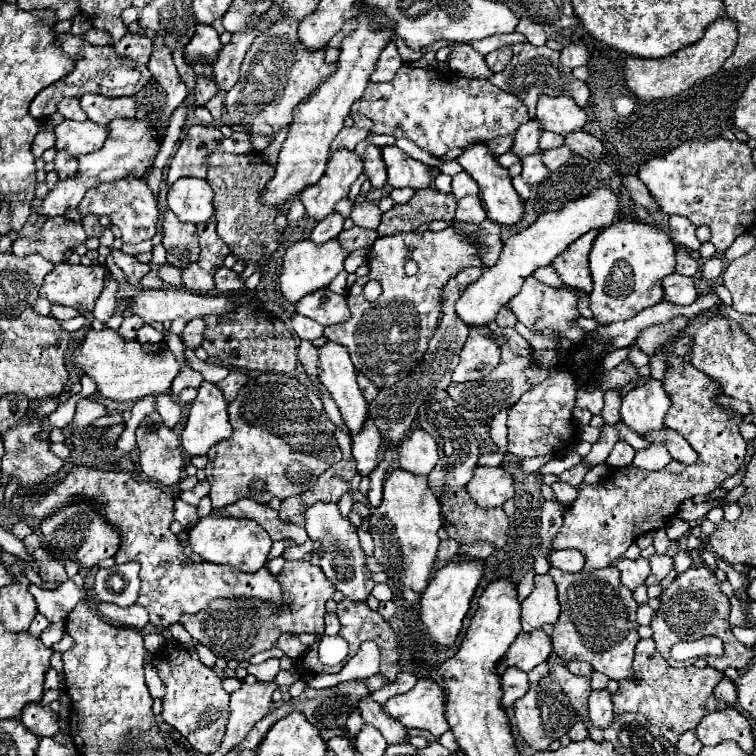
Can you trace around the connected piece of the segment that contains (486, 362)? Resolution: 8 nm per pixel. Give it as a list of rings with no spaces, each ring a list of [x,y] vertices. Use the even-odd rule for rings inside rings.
[[[471,330],[463,350],[461,362],[453,370],[455,382],[481,380],[485,378],[501,360],[501,350],[493,338],[481,336],[477,330]]]

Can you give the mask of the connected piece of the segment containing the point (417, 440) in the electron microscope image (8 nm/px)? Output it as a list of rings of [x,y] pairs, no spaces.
[[[415,430],[399,446],[399,464],[405,472],[427,476],[437,464],[437,444],[425,430]]]

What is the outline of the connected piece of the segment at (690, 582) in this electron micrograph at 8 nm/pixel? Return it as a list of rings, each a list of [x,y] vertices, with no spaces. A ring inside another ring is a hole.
[[[693,566],[687,572],[679,574],[673,584],[661,592],[659,596],[661,600],[661,608],[655,614],[655,618],[651,620],[651,628],[653,628],[653,640],[657,644],[659,654],[673,666],[675,660],[671,658],[669,650],[675,642],[679,640],[697,640],[699,636],[719,636],[725,644],[725,654],[719,658],[713,658],[709,664],[719,670],[725,672],[725,668],[735,668],[735,670],[743,670],[747,668],[747,664],[753,658],[753,648],[743,646],[741,642],[735,640],[733,632],[731,632],[731,624],[729,624],[729,612],[731,612],[731,602],[729,598],[721,592],[719,588],[719,580],[715,576],[713,570],[709,570],[707,566]]]

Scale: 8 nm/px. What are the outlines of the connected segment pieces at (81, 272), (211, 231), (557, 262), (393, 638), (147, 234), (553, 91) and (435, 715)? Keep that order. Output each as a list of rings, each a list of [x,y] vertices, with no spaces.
[[[55,264],[55,268],[45,276],[41,286],[41,296],[51,304],[71,306],[79,312],[91,312],[95,300],[103,290],[105,270],[101,266],[83,264]]]
[[[211,218],[205,224],[197,224],[197,236],[199,236],[199,244],[201,244],[201,258],[195,266],[201,268],[203,280],[183,280],[183,284],[189,290],[207,292],[207,290],[215,288],[211,276],[217,266],[223,266],[223,260],[229,254],[229,248],[215,232],[215,218]]]
[[[595,230],[583,234],[573,244],[569,244],[551,264],[561,276],[565,286],[571,286],[587,294],[593,288],[591,274],[589,274],[589,250],[591,250],[591,242],[595,236],[597,236]]]
[[[347,598],[337,604],[337,612],[335,612],[335,614],[337,614],[339,622],[341,622],[339,636],[349,642],[349,654],[347,654],[345,662],[359,650],[359,646],[361,646],[365,640],[375,640],[375,644],[377,644],[379,650],[381,650],[381,674],[387,676],[387,678],[393,682],[395,676],[401,672],[401,660],[399,660],[401,642],[399,642],[397,634],[391,630],[391,626],[387,624],[387,620],[383,620],[379,612],[369,610],[369,606],[367,606],[365,602],[357,604],[357,602],[351,602],[351,600],[347,600]]]
[[[123,178],[117,182],[107,182],[107,184],[99,184],[91,188],[85,194],[85,200],[77,208],[69,208],[65,212],[65,218],[71,222],[81,222],[87,214],[109,216],[111,222],[119,226],[123,244],[139,244],[143,240],[153,238],[157,230],[157,220],[159,220],[159,210],[149,186],[137,178]]]
[[[513,44],[513,58],[507,64],[507,68],[491,78],[491,82],[501,88],[503,92],[511,92],[519,96],[525,106],[529,108],[529,116],[535,118],[535,106],[539,94],[549,96],[571,96],[579,106],[585,106],[589,100],[589,88],[583,86],[581,80],[575,80],[569,68],[563,68],[559,62],[559,52],[547,48],[547,46],[531,46],[531,44]]]
[[[425,678],[417,680],[415,688],[407,694],[389,698],[381,708],[405,728],[423,728],[437,738],[449,730],[443,716],[443,690],[437,682]]]

